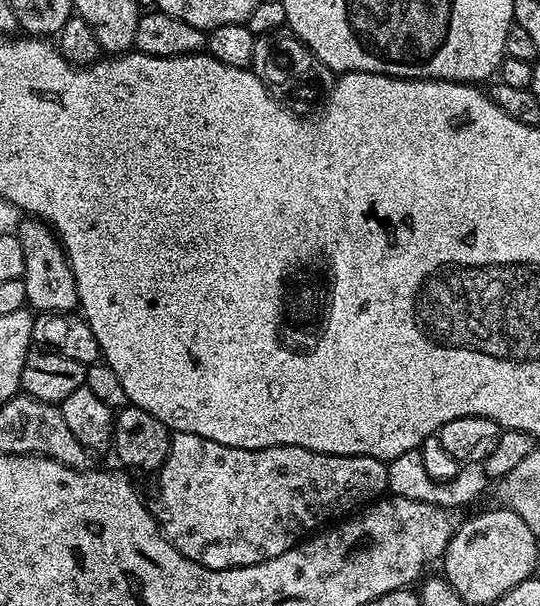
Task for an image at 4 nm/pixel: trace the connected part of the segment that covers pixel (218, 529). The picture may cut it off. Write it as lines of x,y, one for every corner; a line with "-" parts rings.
172,433
169,444
169,456
165,456
163,465
157,471
159,483
155,486
155,503
150,503
149,509
155,515
155,522
163,537
177,548
189,560
201,564
205,568
224,570
225,568
237,568
249,564
261,564
265,560
273,560
273,556
281,556
281,552
291,549
304,536
366,507
368,504
384,497
388,493
387,462
373,456
357,456
356,454
322,454
306,450
300,446
274,446
273,448
261,448
260,450
246,450
245,448
229,448
225,444
217,444
213,440
205,440
205,436
196,434

